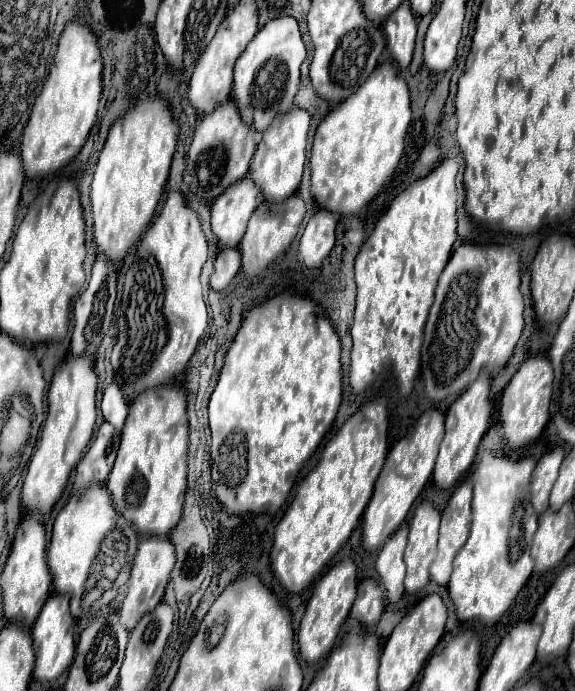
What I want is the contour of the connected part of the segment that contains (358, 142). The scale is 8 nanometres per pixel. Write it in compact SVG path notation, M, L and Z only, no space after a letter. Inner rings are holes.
M391 62L379 64L367 82L331 110L317 126L311 146L311 194L315 202L339 216L355 216L371 202L395 172L411 122L407 82Z

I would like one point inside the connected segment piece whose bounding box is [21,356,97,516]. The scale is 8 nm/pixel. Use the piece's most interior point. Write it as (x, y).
(69, 426)

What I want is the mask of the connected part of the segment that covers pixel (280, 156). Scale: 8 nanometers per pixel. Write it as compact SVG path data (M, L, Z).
M299 108L289 110L287 114L283 114L283 118L275 118L275 122L265 130L263 140L259 142L255 156L251 160L249 176L261 188L261 194L267 202L283 202L285 198L297 192L305 166L307 132L309 132L309 112Z

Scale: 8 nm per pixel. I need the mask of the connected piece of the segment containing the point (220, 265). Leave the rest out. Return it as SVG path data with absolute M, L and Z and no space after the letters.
M223 248L215 260L215 270L211 274L211 288L217 292L225 290L231 284L231 280L235 278L235 274L239 272L239 268L241 268L239 250L237 248Z

